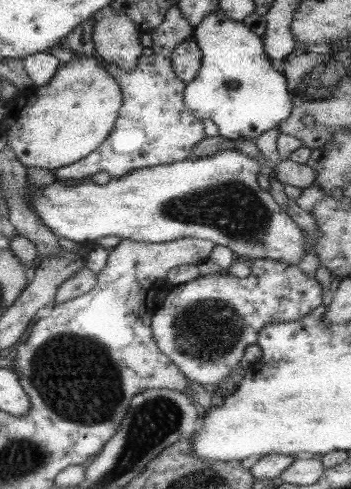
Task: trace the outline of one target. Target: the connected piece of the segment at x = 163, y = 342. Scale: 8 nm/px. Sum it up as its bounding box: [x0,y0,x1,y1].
[151,244,321,388]

